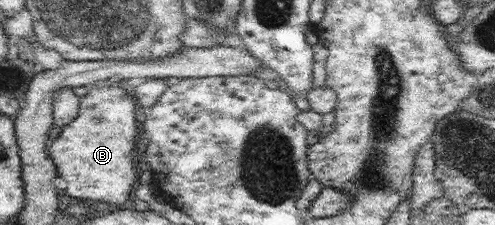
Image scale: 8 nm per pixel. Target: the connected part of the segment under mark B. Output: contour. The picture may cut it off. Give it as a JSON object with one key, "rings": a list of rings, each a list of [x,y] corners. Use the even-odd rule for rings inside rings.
{"rings":[[[118,85],[101,86],[93,87],[79,102],[78,117],[62,127],[59,136],[49,143],[48,154],[58,176],[67,181],[67,195],[88,203],[101,201],[122,205],[129,199],[138,175],[136,165],[129,158],[139,146],[135,97]]]}

